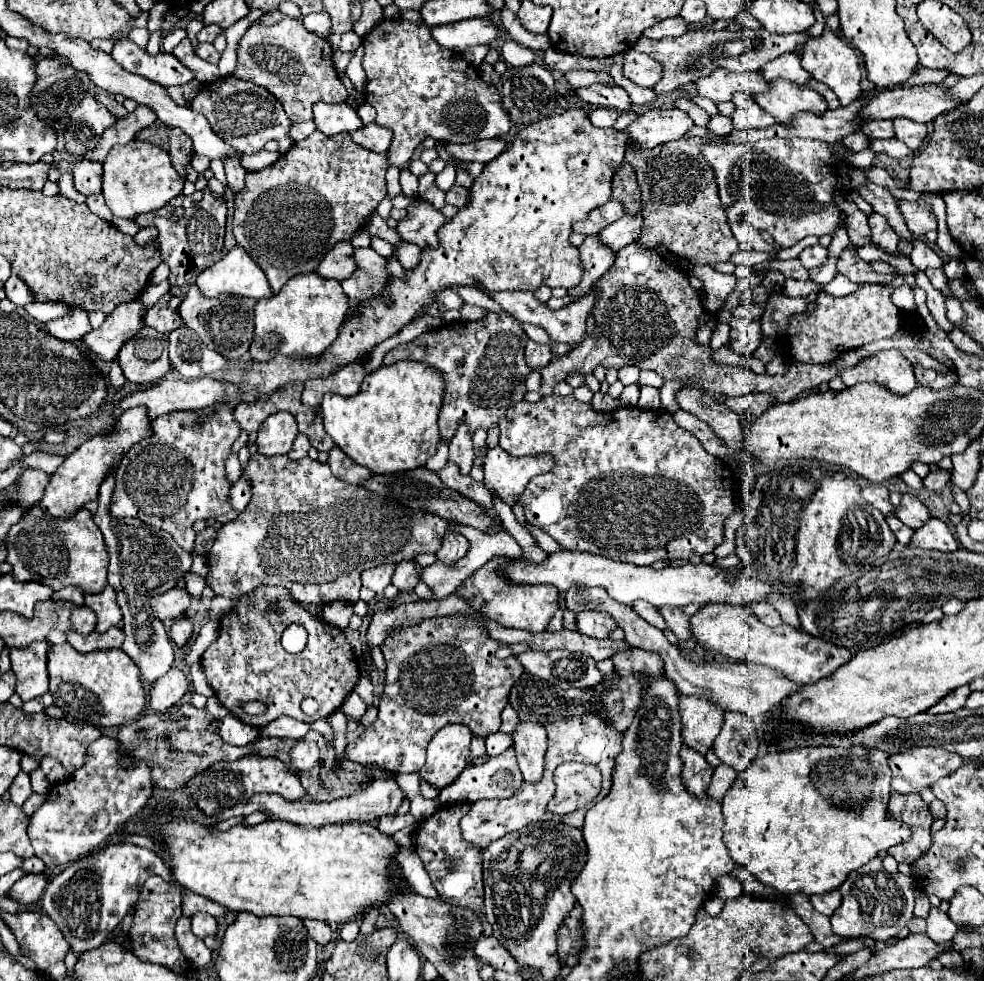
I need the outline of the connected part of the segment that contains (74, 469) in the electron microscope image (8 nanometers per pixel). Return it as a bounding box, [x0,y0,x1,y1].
[41,406,151,520]

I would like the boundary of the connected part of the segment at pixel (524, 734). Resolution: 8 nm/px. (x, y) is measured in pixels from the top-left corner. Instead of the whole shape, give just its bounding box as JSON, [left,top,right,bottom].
[513,722,547,782]

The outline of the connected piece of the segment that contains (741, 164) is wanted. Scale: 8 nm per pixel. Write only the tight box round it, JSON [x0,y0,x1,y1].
[703,138,871,248]

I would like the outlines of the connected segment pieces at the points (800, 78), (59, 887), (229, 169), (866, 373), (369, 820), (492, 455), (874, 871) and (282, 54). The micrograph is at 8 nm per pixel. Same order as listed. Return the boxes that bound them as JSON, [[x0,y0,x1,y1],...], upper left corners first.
[[763,54,813,84],[41,844,179,958],[223,158,245,192],[841,350,917,396],[217,778,407,826],[485,446,555,506],[831,858,915,940],[235,12,347,122]]

